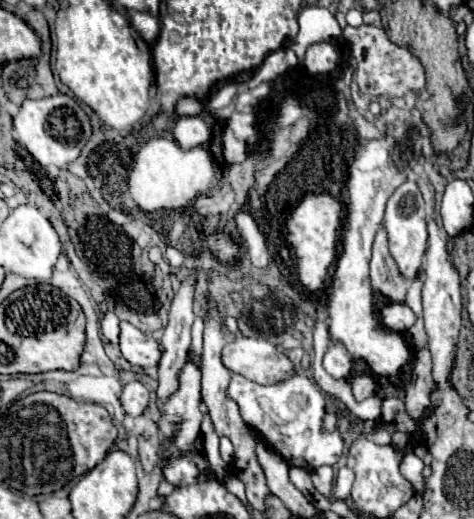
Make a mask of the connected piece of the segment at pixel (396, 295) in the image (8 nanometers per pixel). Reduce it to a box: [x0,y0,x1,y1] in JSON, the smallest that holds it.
[370,228,408,302]

